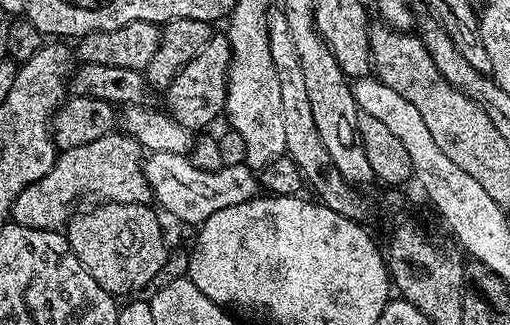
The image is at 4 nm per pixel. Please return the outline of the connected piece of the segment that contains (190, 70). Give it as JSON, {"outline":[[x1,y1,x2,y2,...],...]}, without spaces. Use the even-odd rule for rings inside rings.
{"outline":[[210,36,207,43,187,64,173,76,169,85,164,86,164,108,173,121,190,131,205,131,218,116,222,116,225,107,225,75,229,68,228,36],[201,129,201,130,197,130]]}

